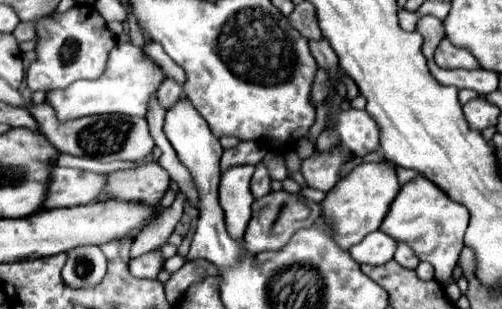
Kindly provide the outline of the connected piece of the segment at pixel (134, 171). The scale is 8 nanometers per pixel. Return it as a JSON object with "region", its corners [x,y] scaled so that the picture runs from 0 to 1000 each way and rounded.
{"region":[[[273,531],[253,550],[233,550],[209,563],[213,595],[205,621],[217,641],[245,654],[277,654],[293,667],[313,667],[325,628],[337,615],[337,563],[313,531]]]}

